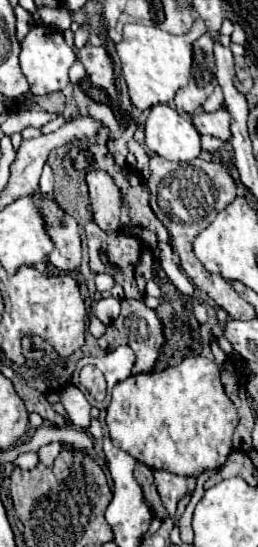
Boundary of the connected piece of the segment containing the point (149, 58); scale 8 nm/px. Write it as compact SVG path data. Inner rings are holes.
M196 18L194 28L182 36L164 32L156 26L144 26L144 24L124 26L122 40L116 44L116 54L120 58L122 76L128 84L130 100L138 110L148 110L156 104L170 104L178 88L190 82L192 56L194 56L192 44L194 44L194 38L200 38L204 34L204 30L206 26L202 18Z

